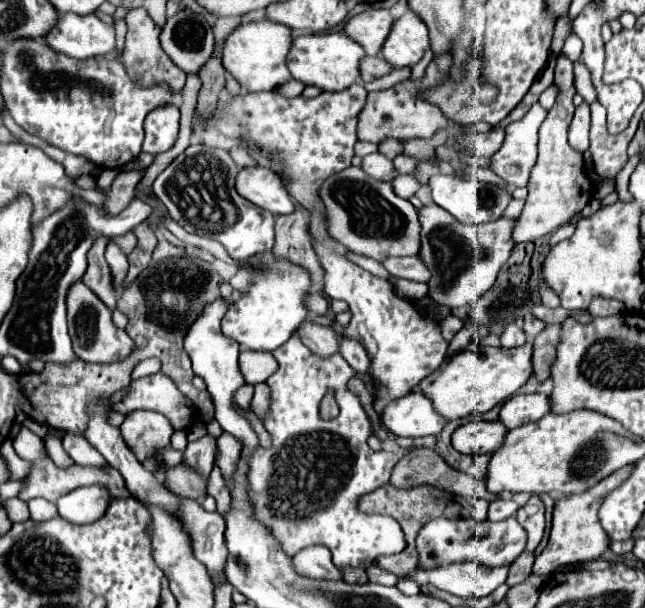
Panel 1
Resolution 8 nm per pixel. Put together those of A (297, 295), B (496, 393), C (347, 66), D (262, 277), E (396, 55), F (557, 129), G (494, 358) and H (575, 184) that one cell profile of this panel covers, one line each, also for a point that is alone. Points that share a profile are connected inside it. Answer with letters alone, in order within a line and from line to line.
A D
B G
C
E
F H

